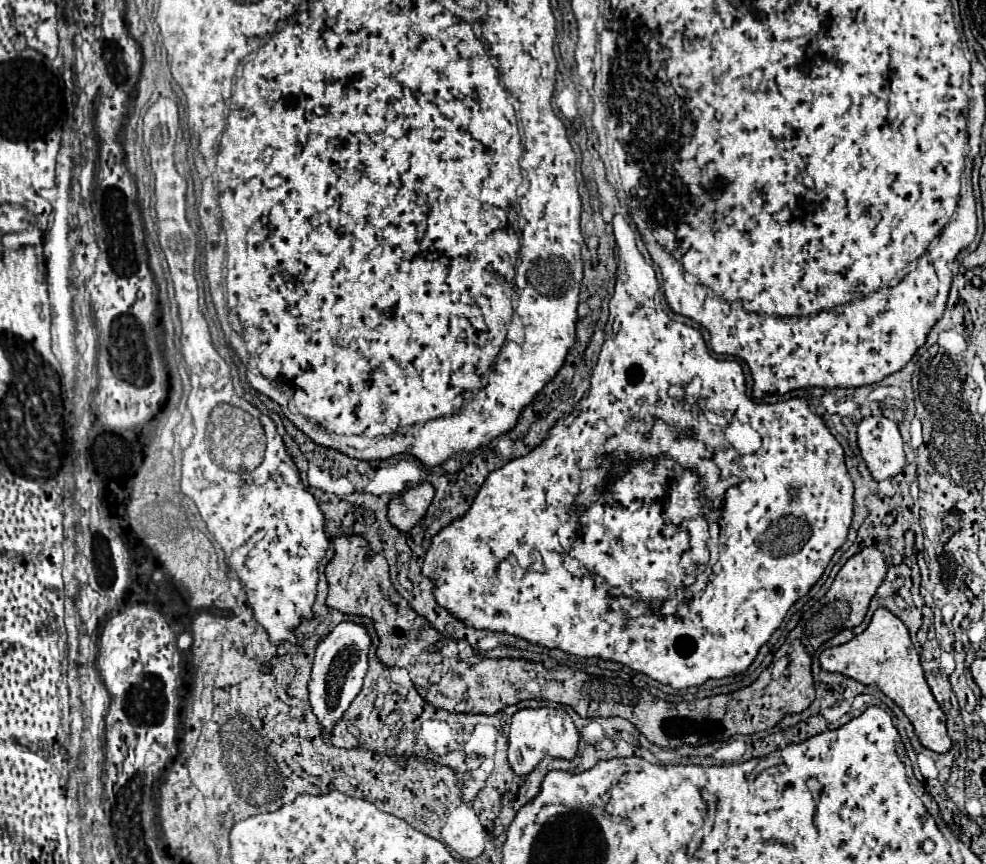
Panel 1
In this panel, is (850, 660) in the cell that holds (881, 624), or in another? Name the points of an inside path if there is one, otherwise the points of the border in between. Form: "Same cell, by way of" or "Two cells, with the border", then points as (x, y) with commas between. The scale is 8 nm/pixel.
Same cell, by way of (867, 645)

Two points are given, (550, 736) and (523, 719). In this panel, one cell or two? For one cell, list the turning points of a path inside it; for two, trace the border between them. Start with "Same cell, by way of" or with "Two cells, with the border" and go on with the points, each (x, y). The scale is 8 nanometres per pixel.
Same cell, by way of (534, 740)

